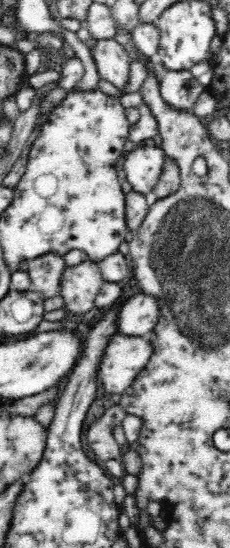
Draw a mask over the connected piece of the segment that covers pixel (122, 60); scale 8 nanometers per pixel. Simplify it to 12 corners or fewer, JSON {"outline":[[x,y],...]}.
{"outline":[[113,39],[91,52],[99,77],[121,92],[130,79],[132,59]]}

